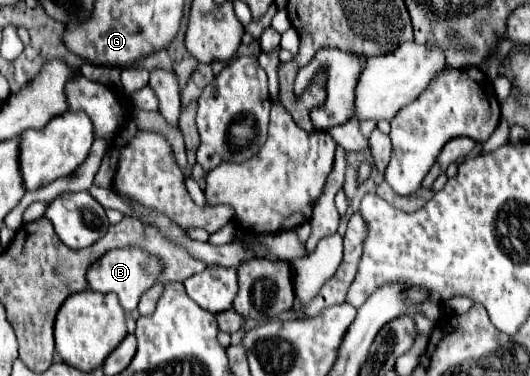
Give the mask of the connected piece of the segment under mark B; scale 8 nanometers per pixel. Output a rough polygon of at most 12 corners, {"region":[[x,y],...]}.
{"region":[[112,249],[88,269],[92,291],[126,311],[158,283],[164,263],[144,249]]}

